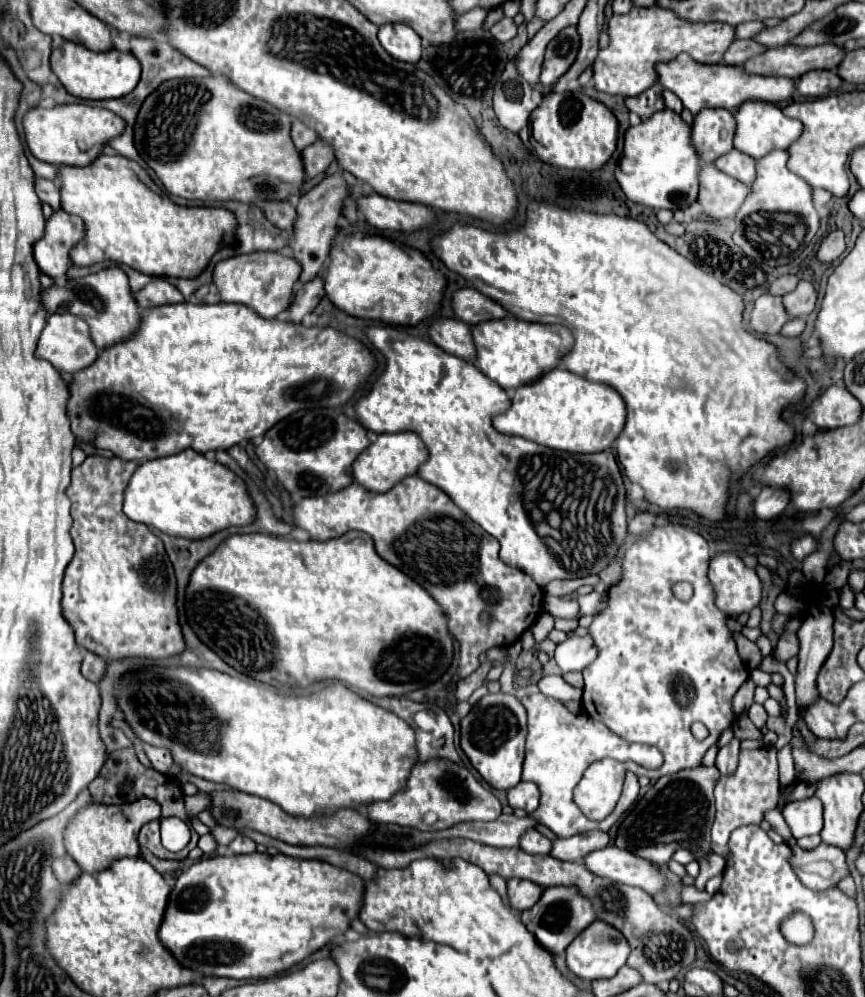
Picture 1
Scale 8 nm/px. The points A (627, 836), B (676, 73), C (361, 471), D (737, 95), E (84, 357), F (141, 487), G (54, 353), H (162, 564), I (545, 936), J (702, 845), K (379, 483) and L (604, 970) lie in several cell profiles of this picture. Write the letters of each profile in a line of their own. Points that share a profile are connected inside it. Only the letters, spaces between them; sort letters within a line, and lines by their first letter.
A J
B D
C K
E G
F
H
I
L

